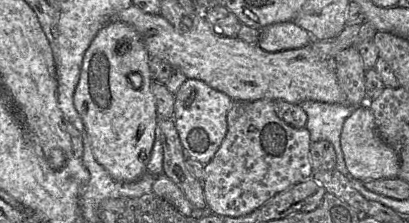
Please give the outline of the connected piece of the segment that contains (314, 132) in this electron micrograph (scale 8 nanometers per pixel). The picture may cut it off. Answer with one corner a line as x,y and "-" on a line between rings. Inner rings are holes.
305,101
301,104
307,114
306,128
310,132
311,142
329,141
337,156
336,168
347,178
351,177
344,161
341,148
341,132
346,119
355,107
349,104
331,104
319,101

